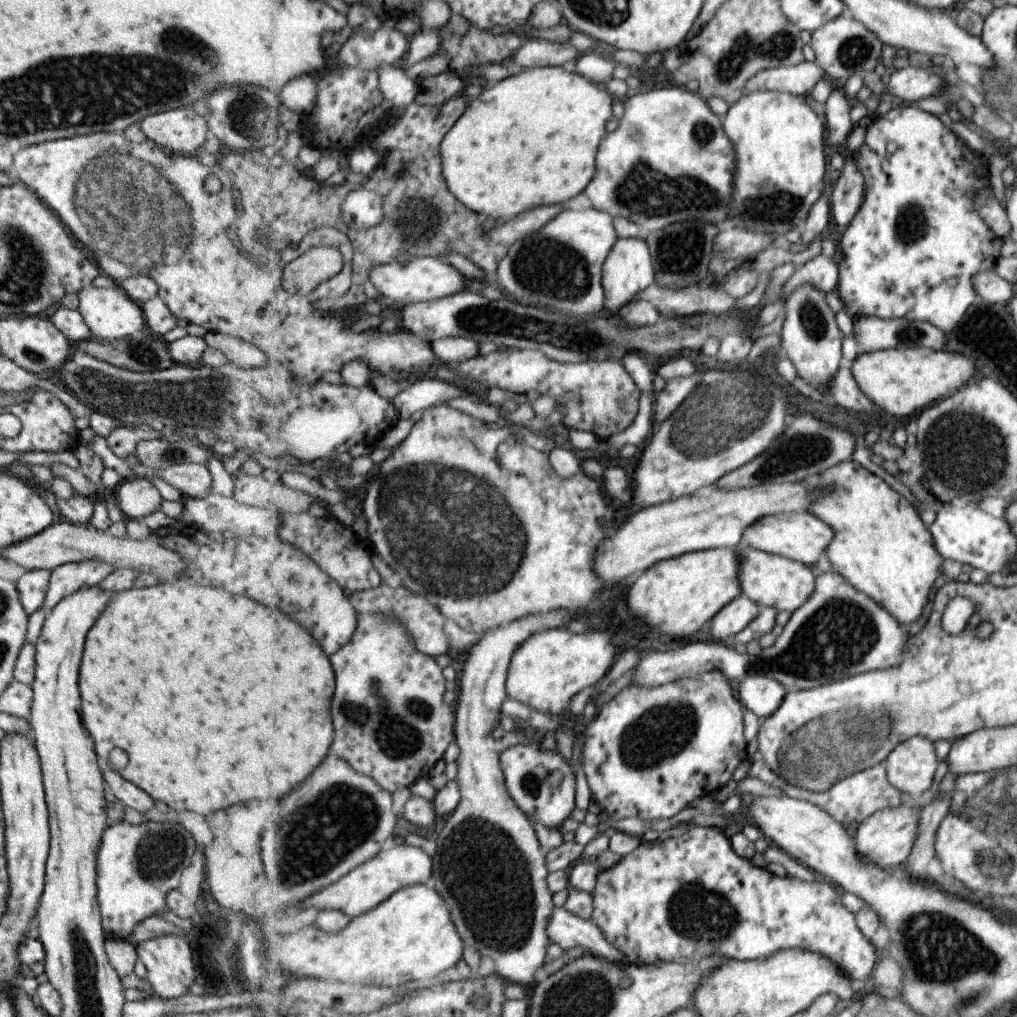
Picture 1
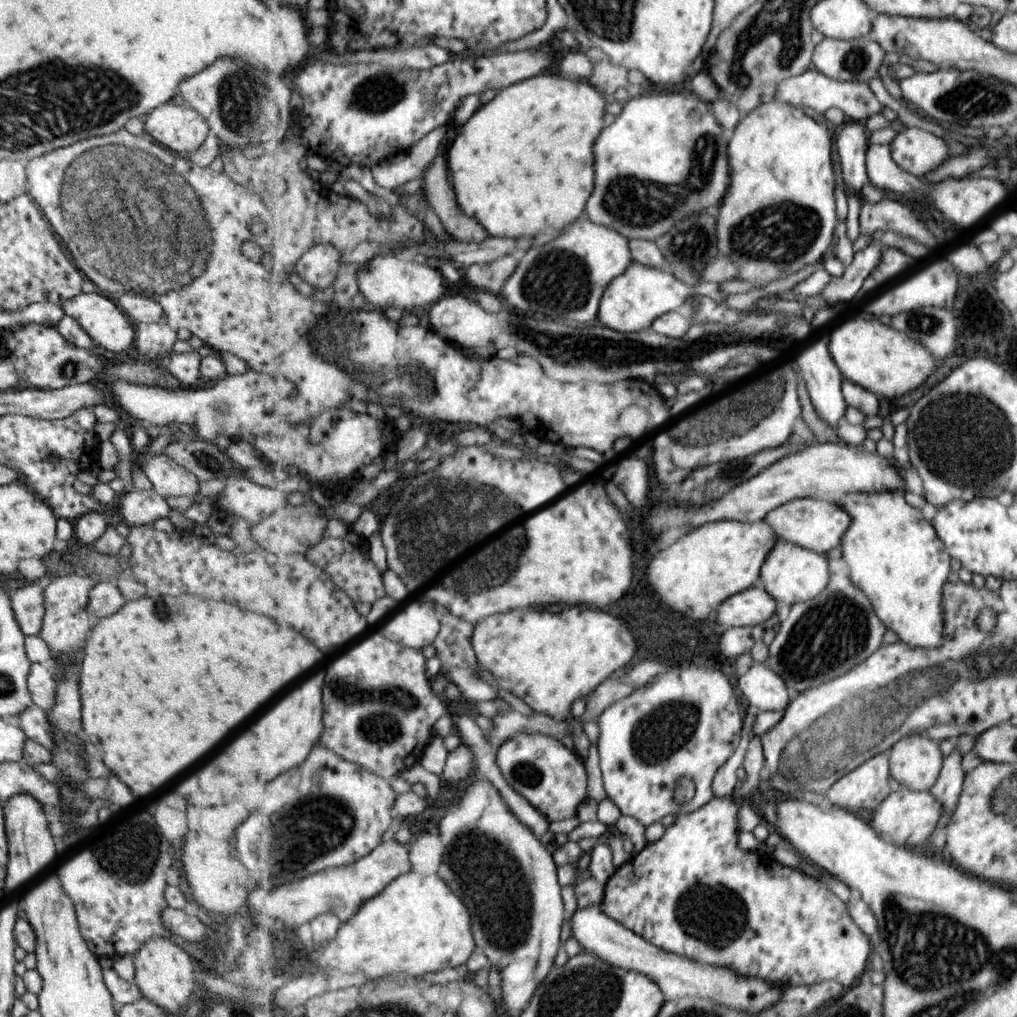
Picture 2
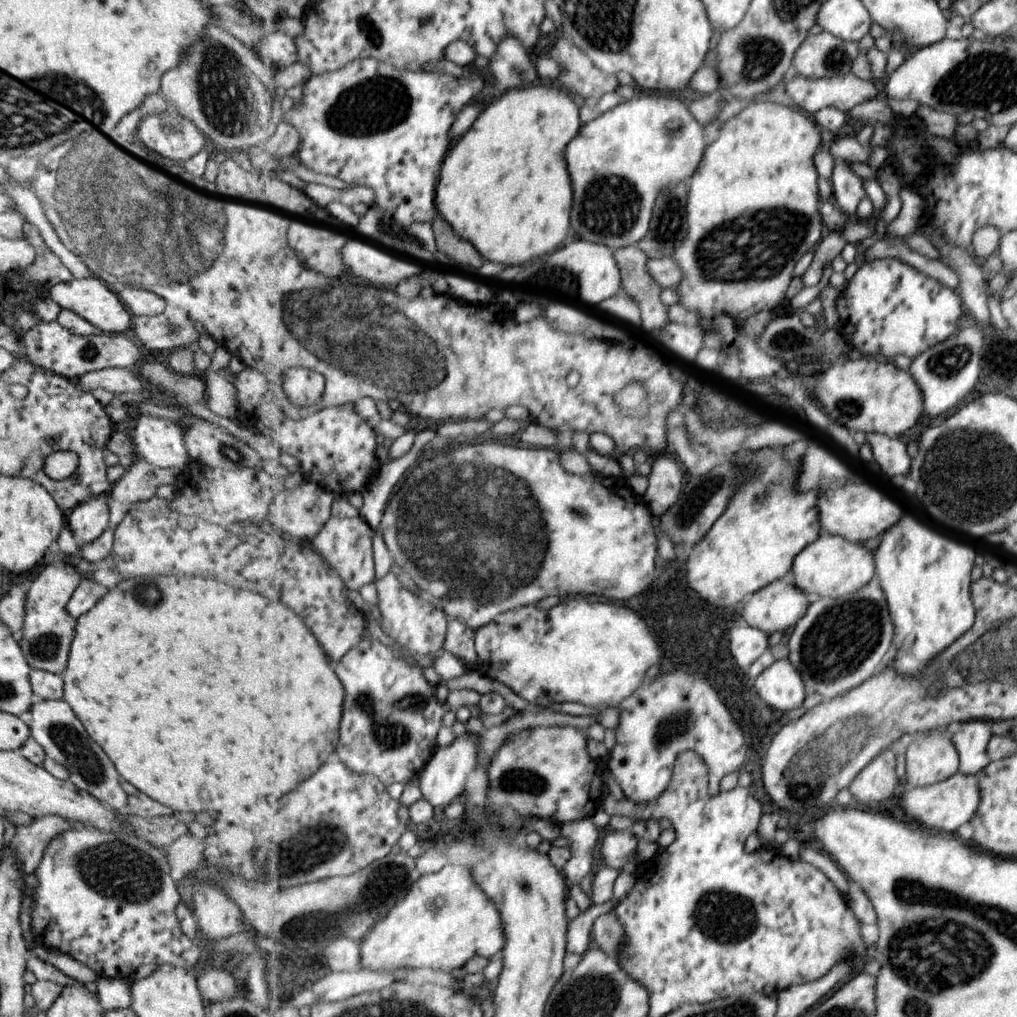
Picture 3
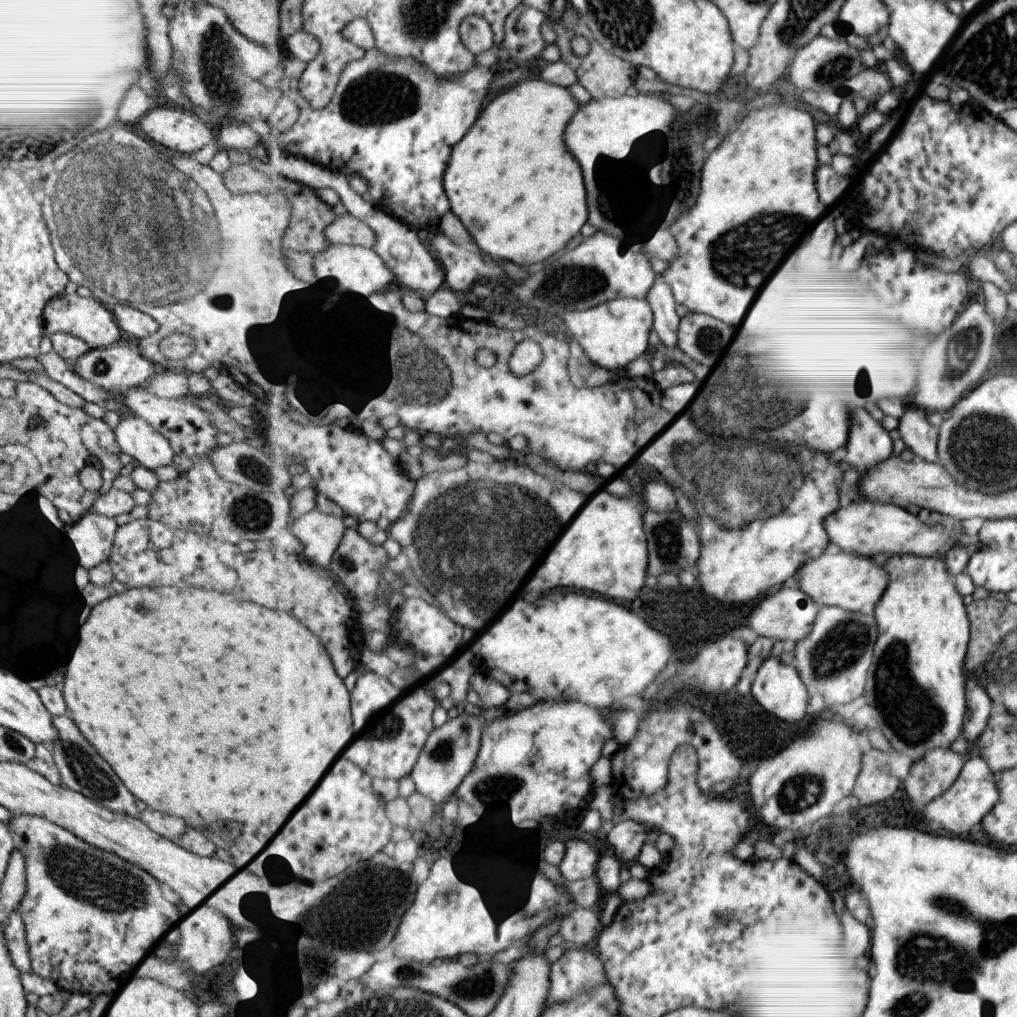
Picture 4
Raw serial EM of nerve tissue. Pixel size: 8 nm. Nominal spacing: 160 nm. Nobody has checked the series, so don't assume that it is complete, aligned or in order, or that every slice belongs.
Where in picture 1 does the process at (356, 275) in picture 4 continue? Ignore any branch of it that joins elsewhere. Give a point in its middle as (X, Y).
(421, 279)

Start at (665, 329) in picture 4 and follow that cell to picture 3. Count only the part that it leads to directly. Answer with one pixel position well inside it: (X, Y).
(636, 280)

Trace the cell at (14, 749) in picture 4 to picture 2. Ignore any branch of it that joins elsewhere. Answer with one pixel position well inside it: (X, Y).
(0, 742)

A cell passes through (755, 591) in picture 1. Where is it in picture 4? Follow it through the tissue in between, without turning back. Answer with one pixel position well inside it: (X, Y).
(854, 582)

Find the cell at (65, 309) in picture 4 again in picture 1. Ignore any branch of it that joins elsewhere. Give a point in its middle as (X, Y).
(110, 314)

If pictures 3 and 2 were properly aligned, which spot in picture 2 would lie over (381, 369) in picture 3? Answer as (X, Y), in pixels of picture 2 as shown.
(384, 388)

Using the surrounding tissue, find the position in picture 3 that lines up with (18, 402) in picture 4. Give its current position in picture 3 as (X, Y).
(20, 389)

